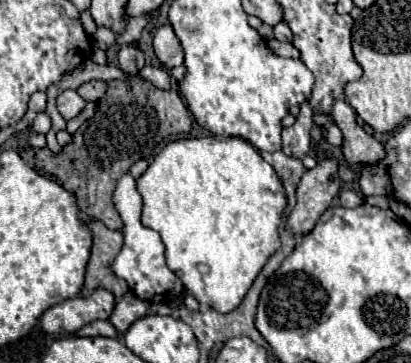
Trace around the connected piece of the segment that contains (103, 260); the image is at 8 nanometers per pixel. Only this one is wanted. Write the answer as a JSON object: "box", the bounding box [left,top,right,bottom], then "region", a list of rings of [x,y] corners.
{"box":[80,220,128,298],"region":[[[88,220],[86,226],[92,232],[94,244],[90,250],[90,260],[86,266],[86,280],[80,294],[90,296],[96,288],[104,288],[112,292],[116,298],[120,298],[122,294],[128,292],[128,284],[112,272],[112,262],[122,248],[122,242],[124,242],[122,232],[106,228],[104,224],[100,224],[100,220]]]}

